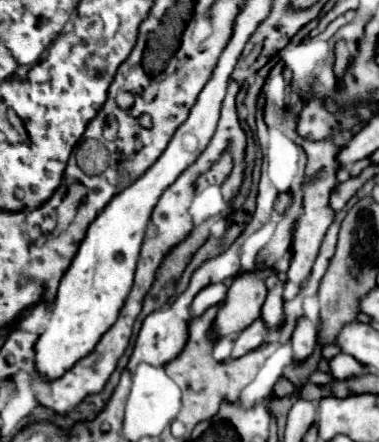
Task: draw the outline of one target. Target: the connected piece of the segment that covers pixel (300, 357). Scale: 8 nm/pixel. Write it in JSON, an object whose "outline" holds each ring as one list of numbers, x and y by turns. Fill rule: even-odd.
{"outline":[[305,317,299,319,293,339,291,339,291,345,293,345,293,359,297,363,305,361,313,353,313,349,317,345,317,329,309,319,305,319]]}

